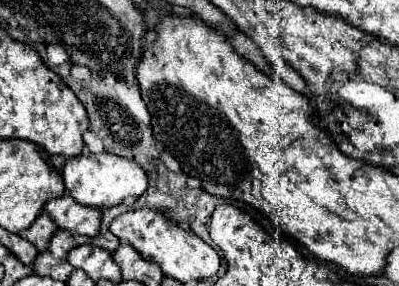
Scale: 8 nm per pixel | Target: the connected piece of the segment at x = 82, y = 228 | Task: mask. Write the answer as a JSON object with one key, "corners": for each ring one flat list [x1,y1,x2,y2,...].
{"corners":[[71,196,49,200,43,206,43,212,47,212,61,230,71,230,85,236,95,236,99,232,101,212,91,206,81,206]]}

